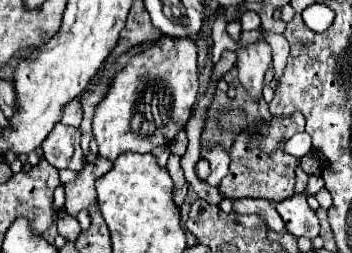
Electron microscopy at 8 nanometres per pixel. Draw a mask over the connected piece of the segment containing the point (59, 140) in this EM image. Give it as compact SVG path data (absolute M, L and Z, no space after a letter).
M58 123L50 137L42 143L44 157L56 169L72 169L78 171L84 167L84 153L80 149L80 131L74 127L66 127Z

